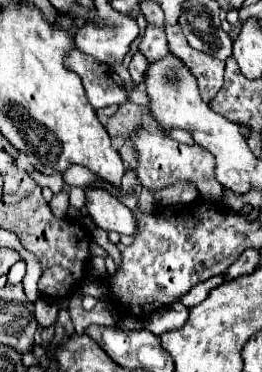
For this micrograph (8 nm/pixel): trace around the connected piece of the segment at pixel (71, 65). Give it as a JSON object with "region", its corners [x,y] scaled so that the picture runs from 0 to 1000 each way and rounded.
{"region":[[[282,132],[252,148],[252,185],[313,212],[328,266],[359,293],[481,277],[473,218],[427,180],[405,180],[405,169],[374,169],[366,159],[344,159],[344,148],[313,148],[313,137]]]}

